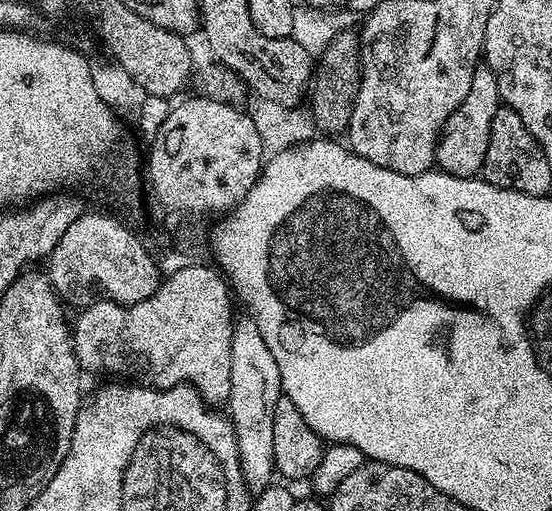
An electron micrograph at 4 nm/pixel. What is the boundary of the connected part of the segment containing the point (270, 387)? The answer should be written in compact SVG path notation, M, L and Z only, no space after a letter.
M251 317L238 318L233 324L233 340L231 341L231 393L227 404L227 415L233 425L233 432L237 438L237 448L239 449L239 461L241 462L241 476L245 478L245 485L250 492L260 493L265 487L272 484L275 479L275 468L273 458L275 457L275 409L278 401L283 397L281 390L281 377L279 375L279 365L275 363L275 357L271 357L271 349L267 349L267 341L263 341L263 333L259 333L259 325Z

